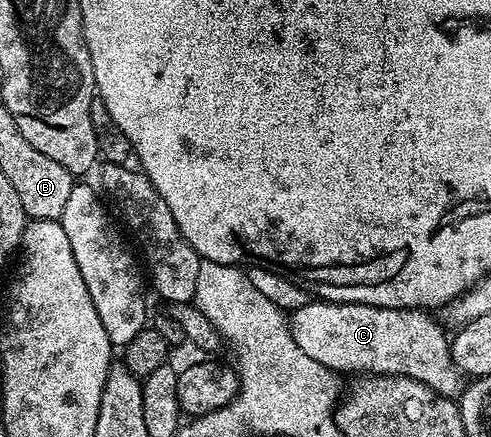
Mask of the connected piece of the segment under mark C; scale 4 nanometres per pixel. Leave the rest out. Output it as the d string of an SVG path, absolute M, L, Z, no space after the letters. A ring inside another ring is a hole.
M312 299L304 307L293 310L288 320L292 339L296 339L300 351L339 375L406 376L432 387L432 391L442 393L445 397L454 397L460 389L460 374L450 354L451 338L448 333L446 337L441 329L443 326L430 317L433 316L421 309L389 309L356 303L341 305L335 301Z

